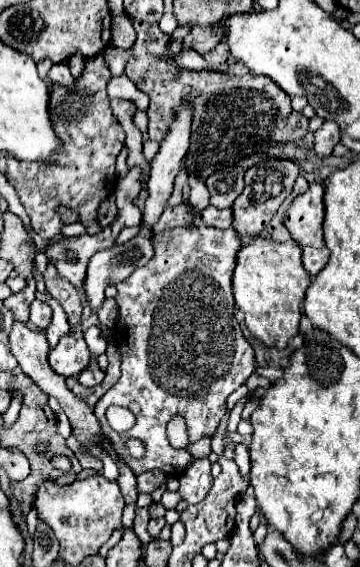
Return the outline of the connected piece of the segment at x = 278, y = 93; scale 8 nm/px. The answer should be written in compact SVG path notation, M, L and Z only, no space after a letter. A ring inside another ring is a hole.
M130 17L138 39L128 49L130 59L124 73L130 81L150 97L148 109L148 135L150 139L164 139L168 123L172 123L172 111L176 103L192 103L194 121L192 121L192 145L184 159L190 173L206 179L220 167L232 165L236 159L264 149L278 141L298 143L308 131L308 119L304 113L298 113L290 105L290 95L286 95L272 79L264 75L230 75L214 71L188 71L178 67L172 57L182 51L183 39L172 39L162 33L154 23L136 23Z

